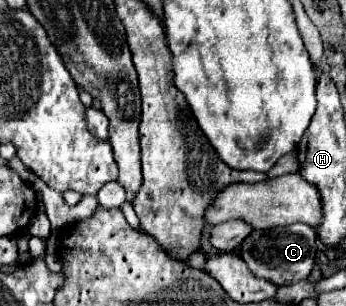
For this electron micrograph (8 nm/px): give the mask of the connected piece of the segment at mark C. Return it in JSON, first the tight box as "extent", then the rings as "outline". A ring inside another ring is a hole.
{"extent":[239,223,317,285],"outline":[[[293,223],[287,227],[275,227],[265,231],[255,229],[241,243],[241,251],[239,251],[239,257],[247,263],[249,271],[255,277],[267,279],[275,285],[291,285],[301,279],[307,279],[307,275],[313,269],[315,255],[317,255],[317,233],[313,227],[305,223]],[[287,273],[291,273],[291,279],[285,277]]]}

